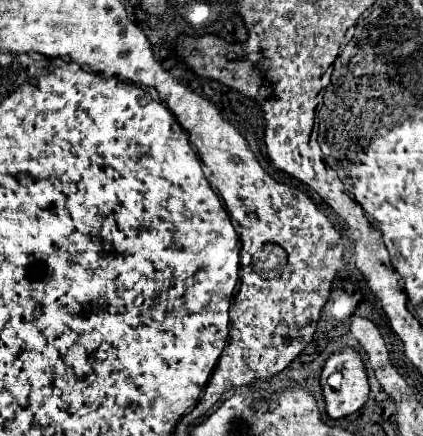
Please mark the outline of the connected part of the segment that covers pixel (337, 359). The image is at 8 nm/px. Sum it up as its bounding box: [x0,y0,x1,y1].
[320,347,370,419]

